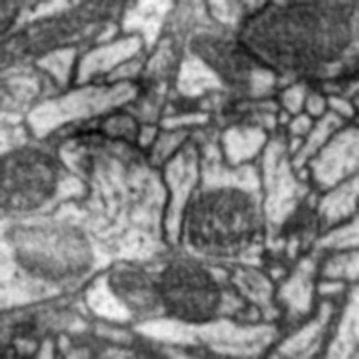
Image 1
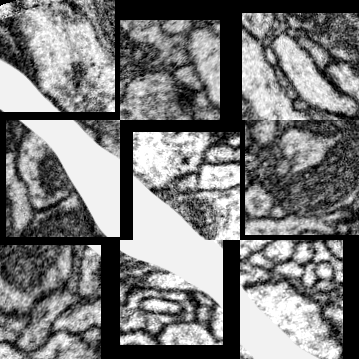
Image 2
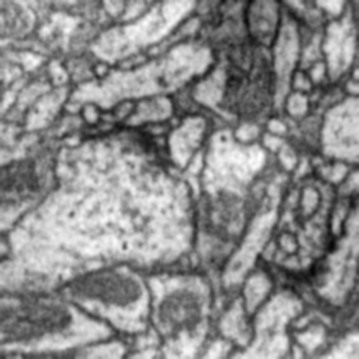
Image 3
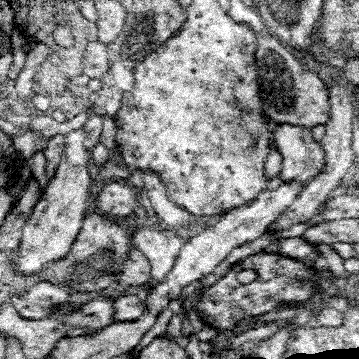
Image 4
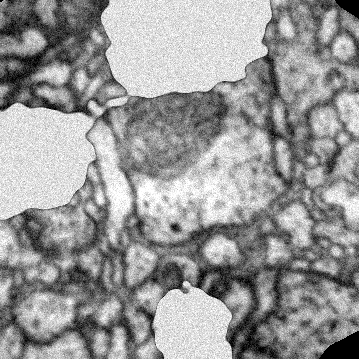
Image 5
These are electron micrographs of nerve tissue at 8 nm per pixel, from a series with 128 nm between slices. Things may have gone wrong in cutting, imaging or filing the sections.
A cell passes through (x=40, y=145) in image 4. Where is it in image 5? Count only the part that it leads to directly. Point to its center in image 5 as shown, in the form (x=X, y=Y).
(x=294, y=221)

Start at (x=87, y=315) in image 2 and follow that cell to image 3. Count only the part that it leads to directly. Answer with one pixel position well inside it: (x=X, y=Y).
(x=256, y=290)

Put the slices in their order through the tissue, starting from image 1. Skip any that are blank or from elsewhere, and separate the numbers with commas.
1, 2, 3, 4, 5

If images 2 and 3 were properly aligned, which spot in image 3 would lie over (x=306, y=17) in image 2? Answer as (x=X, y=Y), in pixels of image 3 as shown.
(x=84, y=12)

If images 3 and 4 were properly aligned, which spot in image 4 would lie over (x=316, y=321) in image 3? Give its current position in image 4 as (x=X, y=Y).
(x=342, y=282)

